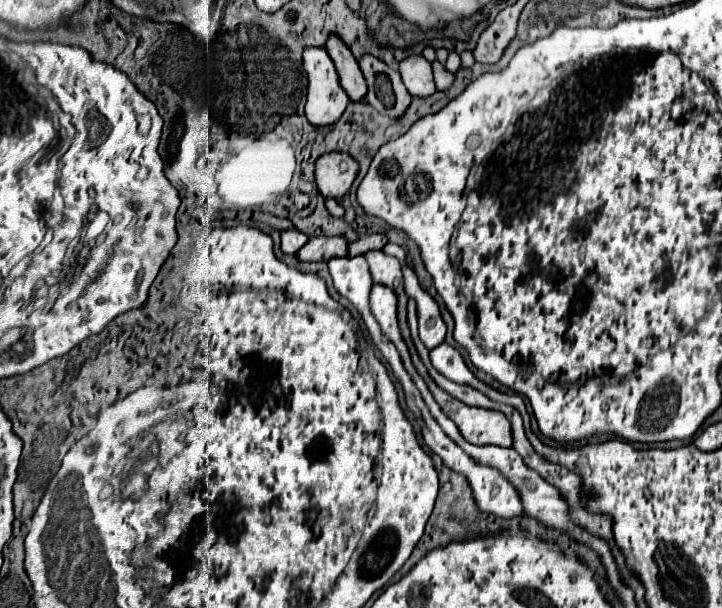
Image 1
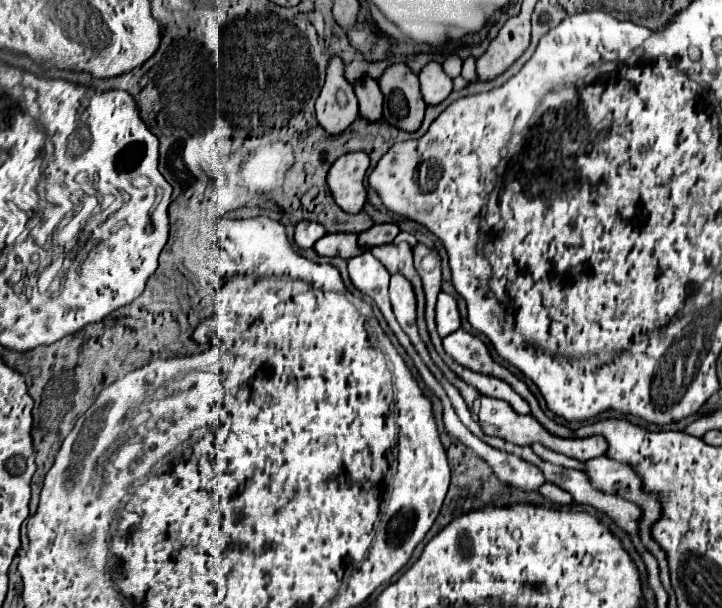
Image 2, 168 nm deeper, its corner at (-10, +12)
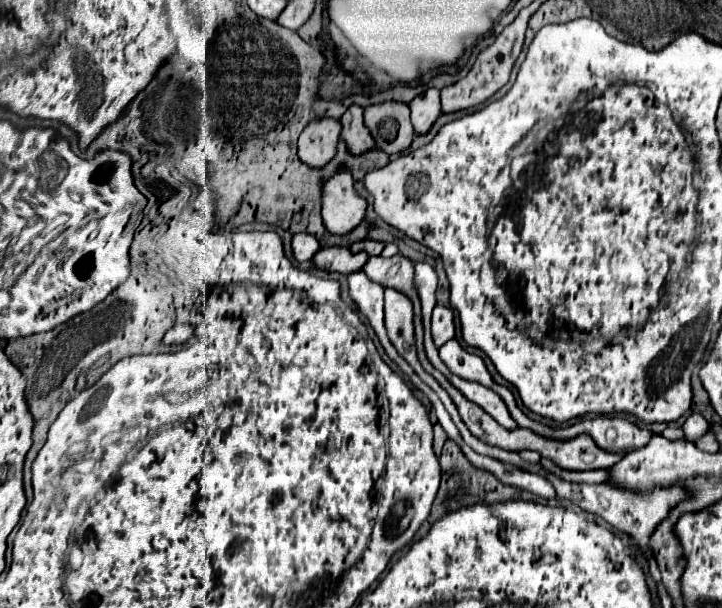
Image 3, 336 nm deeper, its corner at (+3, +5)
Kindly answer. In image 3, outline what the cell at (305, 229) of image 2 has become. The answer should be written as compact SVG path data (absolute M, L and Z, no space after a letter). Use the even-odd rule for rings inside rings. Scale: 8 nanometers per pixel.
M309 233L293 235L291 247L293 247L293 255L295 255L297 261L311 261L311 257L321 249L319 241Z

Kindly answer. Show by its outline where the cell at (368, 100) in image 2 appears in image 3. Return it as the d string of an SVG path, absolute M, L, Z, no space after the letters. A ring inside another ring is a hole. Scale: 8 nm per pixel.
M351 105L347 113L341 117L341 137L347 143L347 149L351 155L363 155L371 149L375 149L375 141L371 139L365 123L363 123L363 109L357 105Z

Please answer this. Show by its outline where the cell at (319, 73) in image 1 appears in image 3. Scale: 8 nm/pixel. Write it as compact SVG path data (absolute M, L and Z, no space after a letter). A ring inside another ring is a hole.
M319 119L305 127L297 143L297 157L311 169L325 167L337 153L339 141L339 121L335 119Z

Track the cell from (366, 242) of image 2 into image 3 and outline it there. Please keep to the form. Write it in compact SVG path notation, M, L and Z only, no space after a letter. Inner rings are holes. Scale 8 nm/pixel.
M365 239L365 241L359 241L359 243L353 243L349 249L353 253L359 253L359 251L365 251L369 255L381 255L385 243L379 243L379 241L371 241L371 239Z

